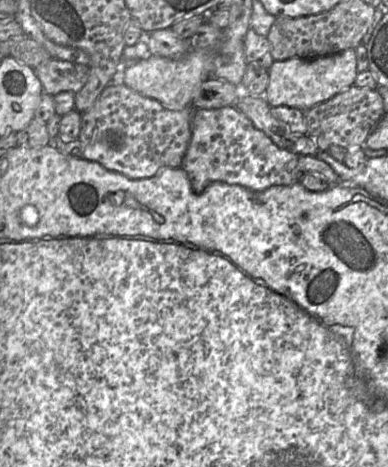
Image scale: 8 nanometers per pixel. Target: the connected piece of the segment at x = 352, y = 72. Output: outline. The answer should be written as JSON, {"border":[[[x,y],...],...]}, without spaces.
{"border":[[[350,48],[314,59],[292,57],[274,60],[268,73],[267,103],[271,107],[288,106],[306,111],[354,84],[358,74],[355,49]]]}

